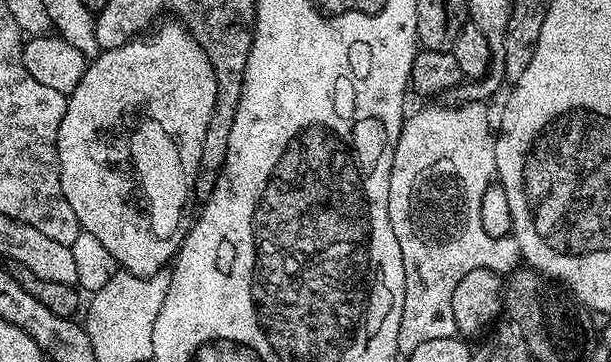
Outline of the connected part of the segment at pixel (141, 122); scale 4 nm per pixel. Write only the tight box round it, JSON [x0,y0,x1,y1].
[56,23,216,276]

